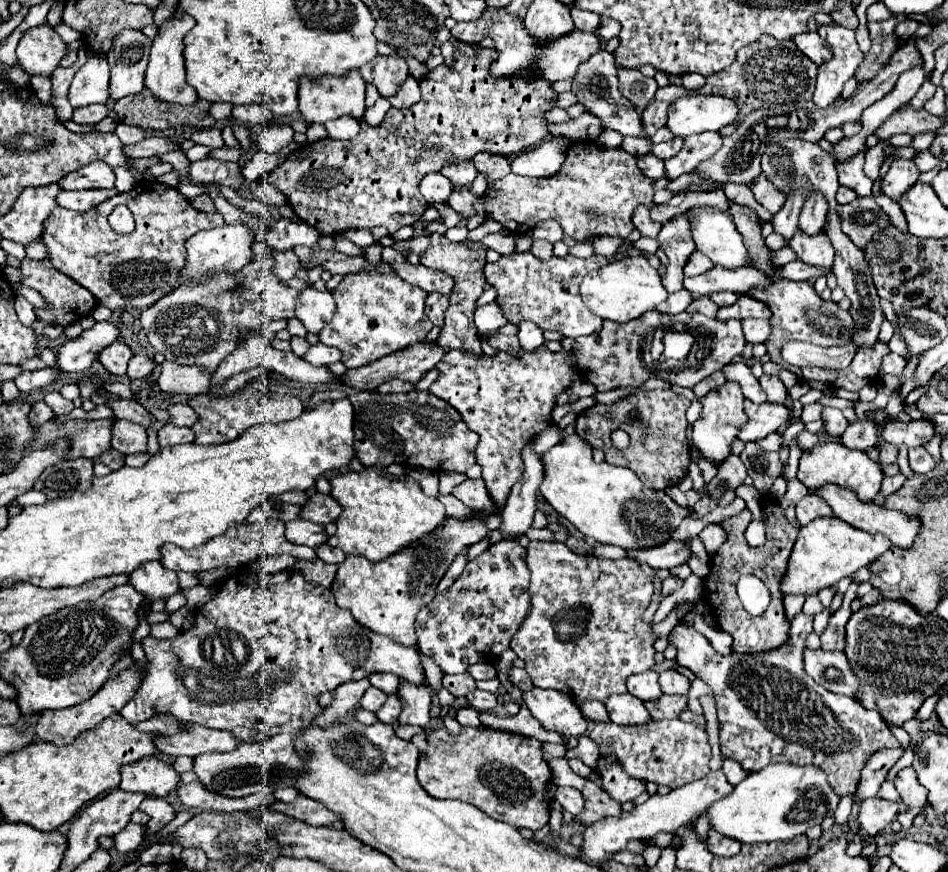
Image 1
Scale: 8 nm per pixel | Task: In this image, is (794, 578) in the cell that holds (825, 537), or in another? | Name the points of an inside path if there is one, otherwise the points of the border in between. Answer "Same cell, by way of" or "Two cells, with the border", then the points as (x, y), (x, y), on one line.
Same cell, by way of (814, 562)

